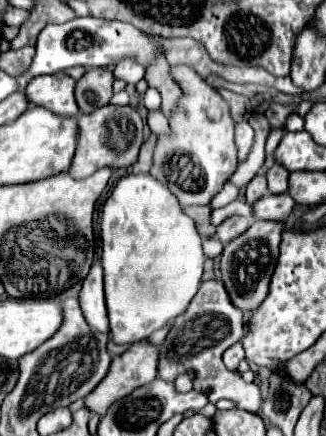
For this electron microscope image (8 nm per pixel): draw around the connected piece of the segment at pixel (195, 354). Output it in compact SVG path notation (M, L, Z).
M219 280L201 282L199 292L191 300L187 312L173 320L173 326L159 346L159 378L175 380L179 374L195 372L193 388L205 392L209 402L217 402L221 398L229 398L241 410L257 412L261 408L261 392L255 382L247 384L239 372L231 372L225 368L221 354L235 342L243 338L243 314L231 304L223 284Z

